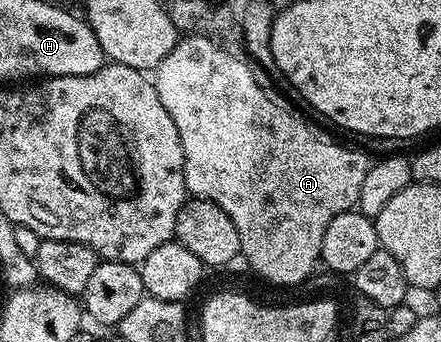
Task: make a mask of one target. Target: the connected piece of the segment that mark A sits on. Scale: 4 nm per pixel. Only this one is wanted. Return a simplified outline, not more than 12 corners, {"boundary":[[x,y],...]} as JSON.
{"boundary":[[179,37],[153,71],[187,195],[278,286],[319,265],[372,161]]}

